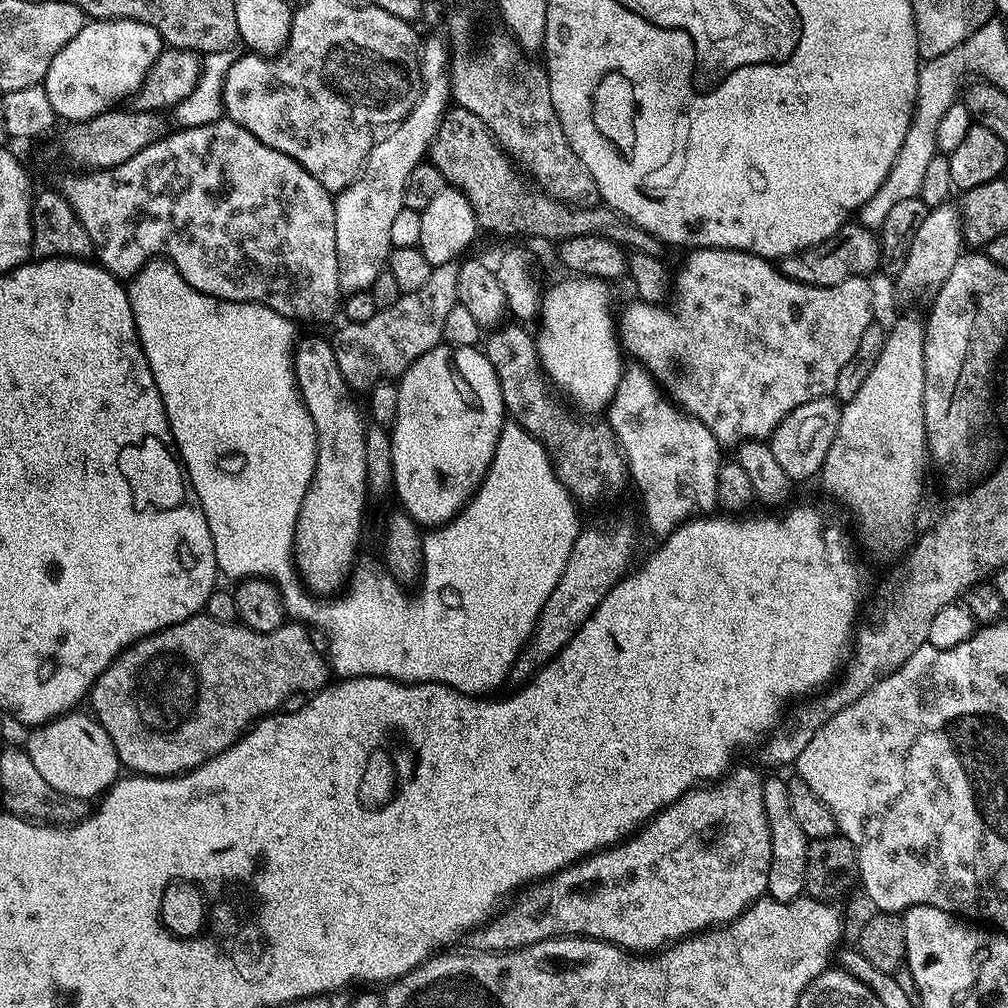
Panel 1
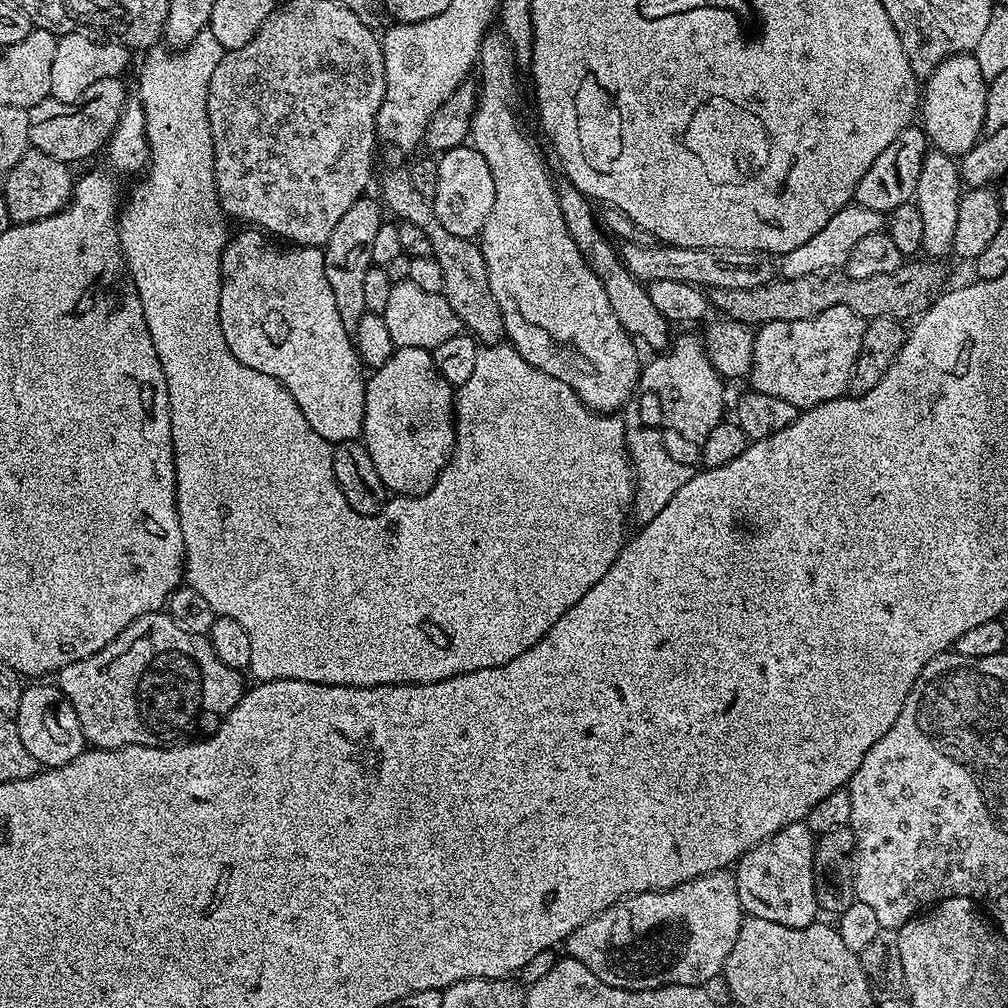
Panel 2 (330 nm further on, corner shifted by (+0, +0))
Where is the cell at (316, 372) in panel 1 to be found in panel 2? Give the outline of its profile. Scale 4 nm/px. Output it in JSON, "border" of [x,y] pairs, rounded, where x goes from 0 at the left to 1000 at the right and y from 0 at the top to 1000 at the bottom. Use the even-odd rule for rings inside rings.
{"border":[[[242,228],[229,235],[218,254],[218,322],[220,335],[224,335],[224,343],[228,343],[228,351],[240,359],[240,363],[248,363],[248,367],[256,367],[260,371],[268,371],[276,379],[284,383],[284,387],[296,399],[296,407],[304,411],[304,419],[317,433],[318,438],[326,441],[342,440],[344,437],[356,438],[361,427],[361,383],[363,380],[363,366],[353,350],[350,330],[339,323],[339,314],[335,312],[335,303],[331,300],[331,288],[327,288],[327,280],[323,280],[323,264],[321,251],[317,246],[304,246],[301,244],[279,244],[277,241],[266,242],[267,235],[258,228]]]}

